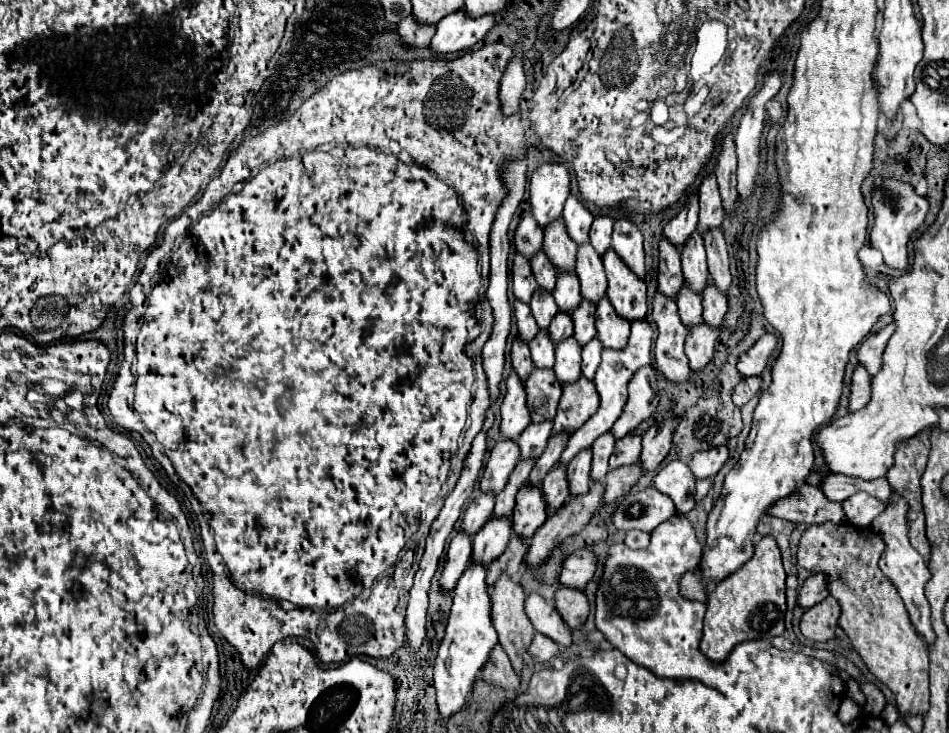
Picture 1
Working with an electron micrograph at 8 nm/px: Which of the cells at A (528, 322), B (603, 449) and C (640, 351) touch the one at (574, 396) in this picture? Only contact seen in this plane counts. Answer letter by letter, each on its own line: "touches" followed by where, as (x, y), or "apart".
A: apart
B: apart
C: touches (593, 413)

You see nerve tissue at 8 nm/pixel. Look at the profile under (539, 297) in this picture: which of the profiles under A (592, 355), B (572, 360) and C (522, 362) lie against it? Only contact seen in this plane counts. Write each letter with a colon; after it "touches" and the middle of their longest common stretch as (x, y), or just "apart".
A: apart
B: apart
C: apart

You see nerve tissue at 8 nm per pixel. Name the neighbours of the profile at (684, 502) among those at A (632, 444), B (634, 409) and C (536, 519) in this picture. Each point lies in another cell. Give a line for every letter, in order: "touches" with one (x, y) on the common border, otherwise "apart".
A: apart
B: apart
C: apart

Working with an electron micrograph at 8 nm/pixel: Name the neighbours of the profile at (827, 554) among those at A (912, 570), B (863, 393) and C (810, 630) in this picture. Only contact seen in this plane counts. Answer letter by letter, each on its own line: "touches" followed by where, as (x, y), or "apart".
A: touches (888, 578)
B: apart
C: touches (839, 606)

